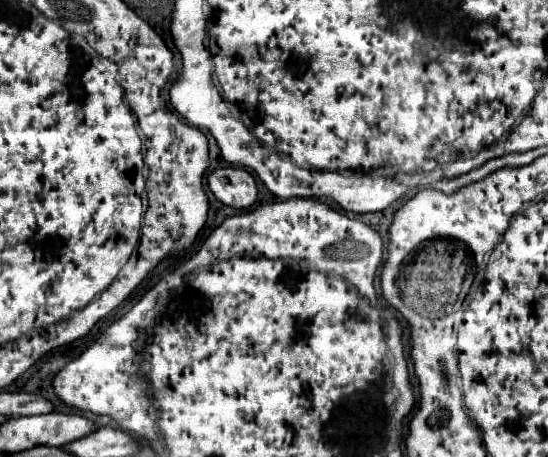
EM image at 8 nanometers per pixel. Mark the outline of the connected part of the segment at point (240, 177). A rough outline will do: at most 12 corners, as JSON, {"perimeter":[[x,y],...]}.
{"perimeter":[[244,168],[208,176],[214,196],[248,210],[258,200],[254,176]]}

